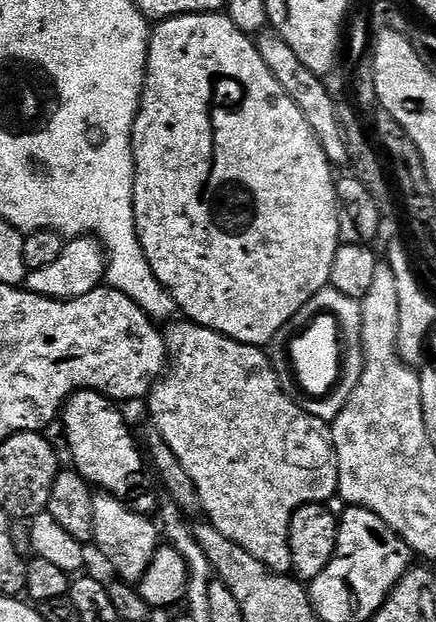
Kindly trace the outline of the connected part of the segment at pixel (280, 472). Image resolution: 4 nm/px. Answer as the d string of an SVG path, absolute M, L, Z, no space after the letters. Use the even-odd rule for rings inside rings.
M175 320L168 326L171 327L166 327L165 337L169 365L163 377L151 387L150 395L145 402L145 405L151 409L150 425L163 437L165 444L169 444L169 448L173 448L177 460L181 460L181 468L185 468L185 472L189 472L193 484L197 484L197 496L201 496L206 521L215 526L217 532L229 536L229 540L233 540L233 544L237 544L245 552L252 554L262 566L267 567L268 571L290 575L292 569L291 553L289 552L289 524L293 520L293 512L297 512L297 508L301 508L305 504L330 503L332 501L330 498L336 497L339 488L339 465L333 448L330 425L324 419L313 416L306 405L298 406L294 402L296 399L283 391L283 386L279 383L279 371L276 363L273 364L267 359L266 353L268 351L264 347L238 342L221 332L213 332L209 328L199 326L196 322Z

